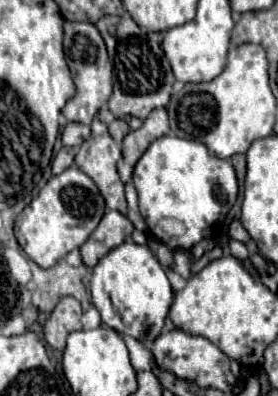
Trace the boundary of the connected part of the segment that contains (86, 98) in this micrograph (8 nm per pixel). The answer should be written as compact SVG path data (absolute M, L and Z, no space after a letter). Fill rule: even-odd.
M65 22L65 56L73 72L77 94L65 104L63 116L69 122L91 124L99 108L109 100L113 90L113 63L107 56L105 42L95 24L89 22Z

